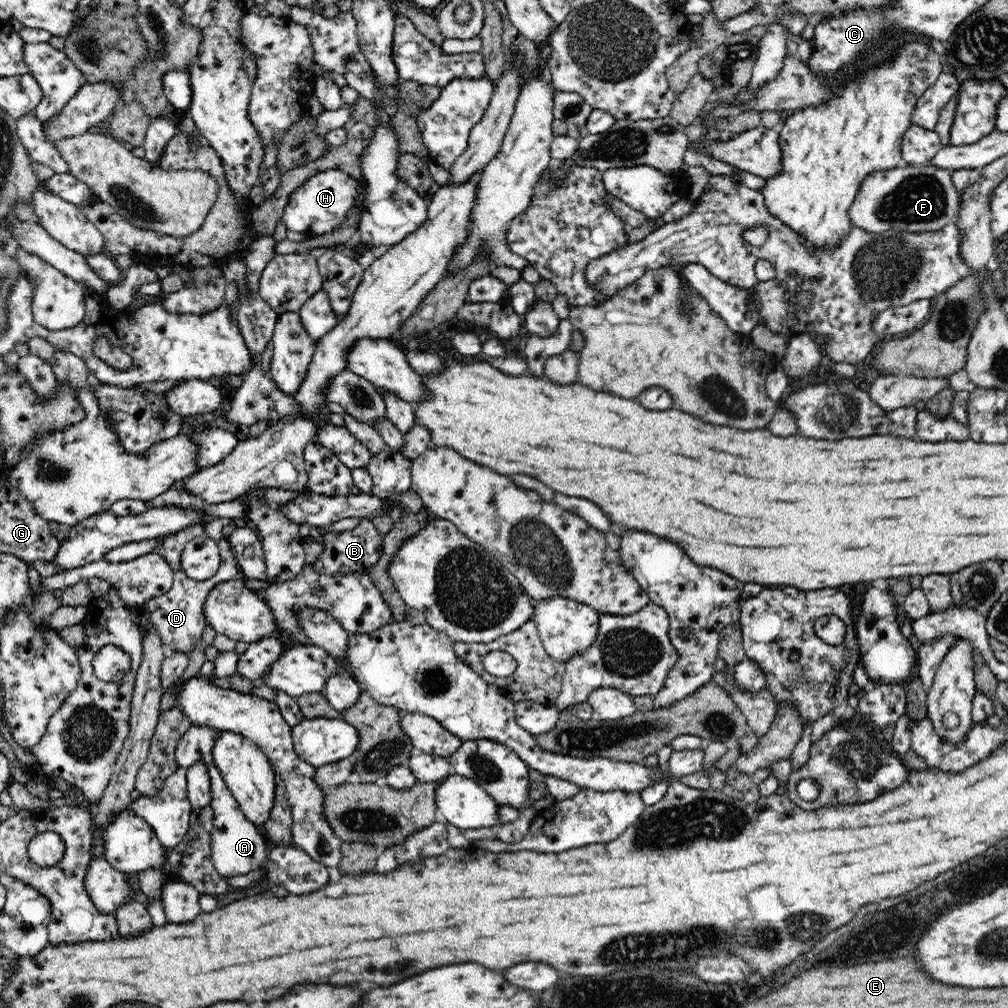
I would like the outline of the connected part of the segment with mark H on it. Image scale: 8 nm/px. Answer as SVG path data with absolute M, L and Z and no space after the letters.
M336 168L317 172L290 194L288 204L283 210L283 222L288 230L305 233L307 236L322 236L334 232L344 224L350 209L357 206L360 192L360 180L347 172Z

